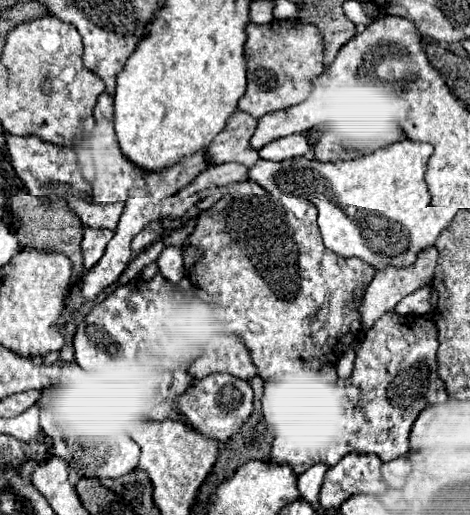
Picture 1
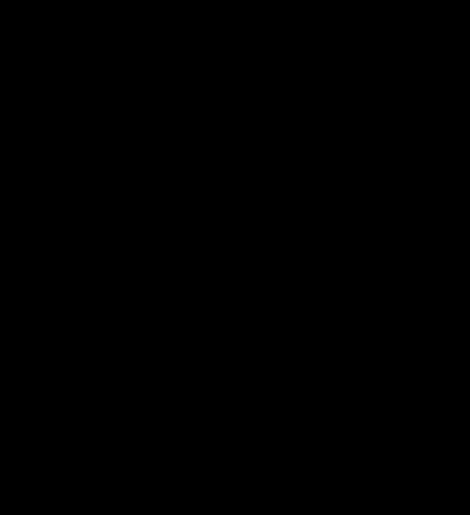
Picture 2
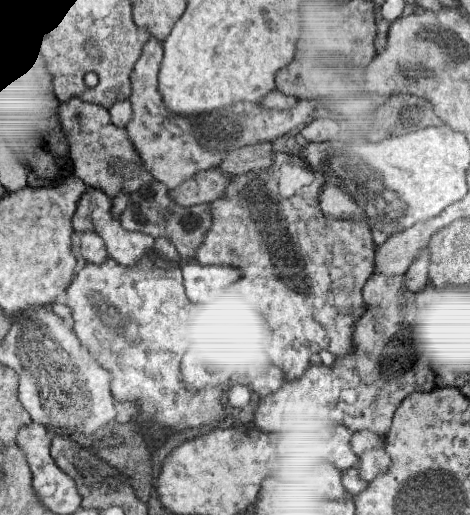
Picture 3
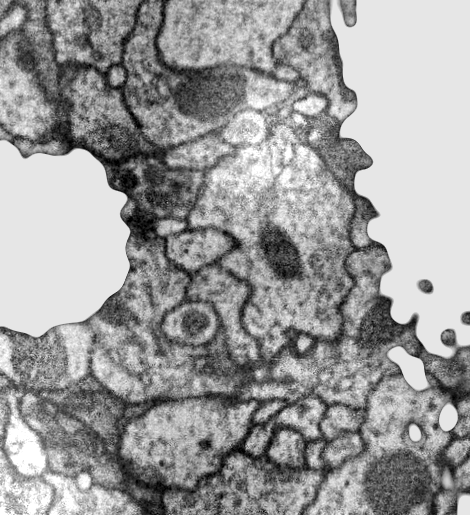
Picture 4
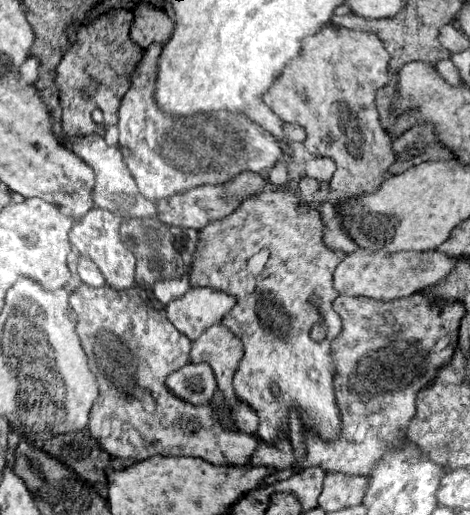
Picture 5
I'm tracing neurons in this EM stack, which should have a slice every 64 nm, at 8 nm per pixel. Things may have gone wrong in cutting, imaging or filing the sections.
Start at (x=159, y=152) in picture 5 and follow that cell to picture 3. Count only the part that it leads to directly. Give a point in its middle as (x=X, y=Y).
(x=174, y=148)

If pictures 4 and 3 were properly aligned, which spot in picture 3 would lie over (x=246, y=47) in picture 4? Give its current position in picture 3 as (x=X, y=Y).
(x=251, y=77)

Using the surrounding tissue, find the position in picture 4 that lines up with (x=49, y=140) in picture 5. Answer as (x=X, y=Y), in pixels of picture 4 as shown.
(x=43, y=78)

